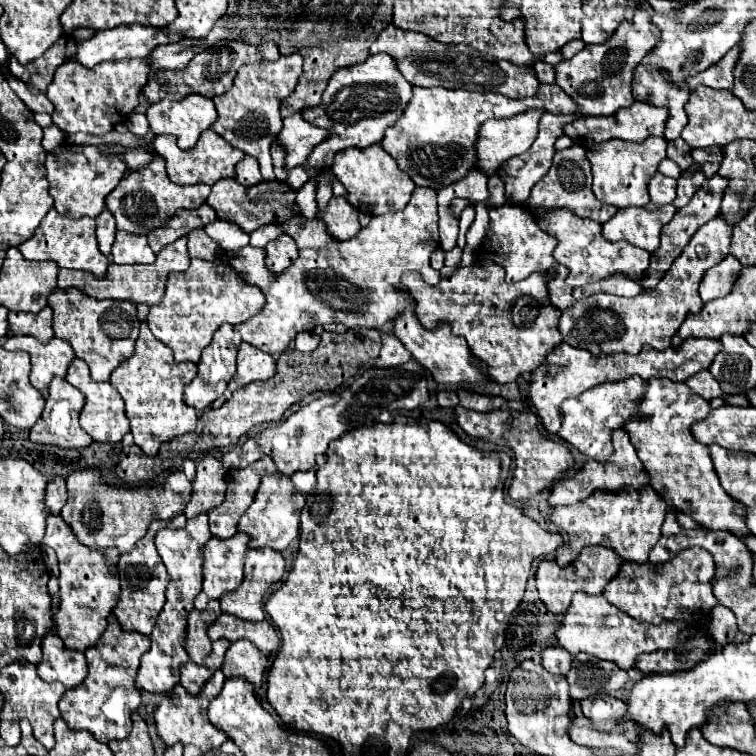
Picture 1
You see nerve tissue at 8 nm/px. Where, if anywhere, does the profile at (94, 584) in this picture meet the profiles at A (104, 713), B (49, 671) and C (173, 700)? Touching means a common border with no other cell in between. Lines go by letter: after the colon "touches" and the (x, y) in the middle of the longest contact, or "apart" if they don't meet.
A: touches (102, 632)
B: touches (65, 645)
C: apart

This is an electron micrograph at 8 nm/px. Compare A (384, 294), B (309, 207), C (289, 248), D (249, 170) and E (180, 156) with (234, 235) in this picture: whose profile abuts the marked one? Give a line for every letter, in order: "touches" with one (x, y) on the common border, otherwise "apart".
A: touches (238, 248)
B: apart
C: apart
D: apart
E: apart

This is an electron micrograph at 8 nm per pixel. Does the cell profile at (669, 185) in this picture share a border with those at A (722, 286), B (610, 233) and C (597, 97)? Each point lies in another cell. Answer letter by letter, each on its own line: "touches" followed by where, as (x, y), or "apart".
A: apart
B: touches (660, 204)
C: apart

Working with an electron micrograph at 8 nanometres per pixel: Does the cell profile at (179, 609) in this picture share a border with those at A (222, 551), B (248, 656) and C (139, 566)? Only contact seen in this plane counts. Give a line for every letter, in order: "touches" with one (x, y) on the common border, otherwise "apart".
A: touches (203, 563)
B: apart
C: touches (164, 567)

